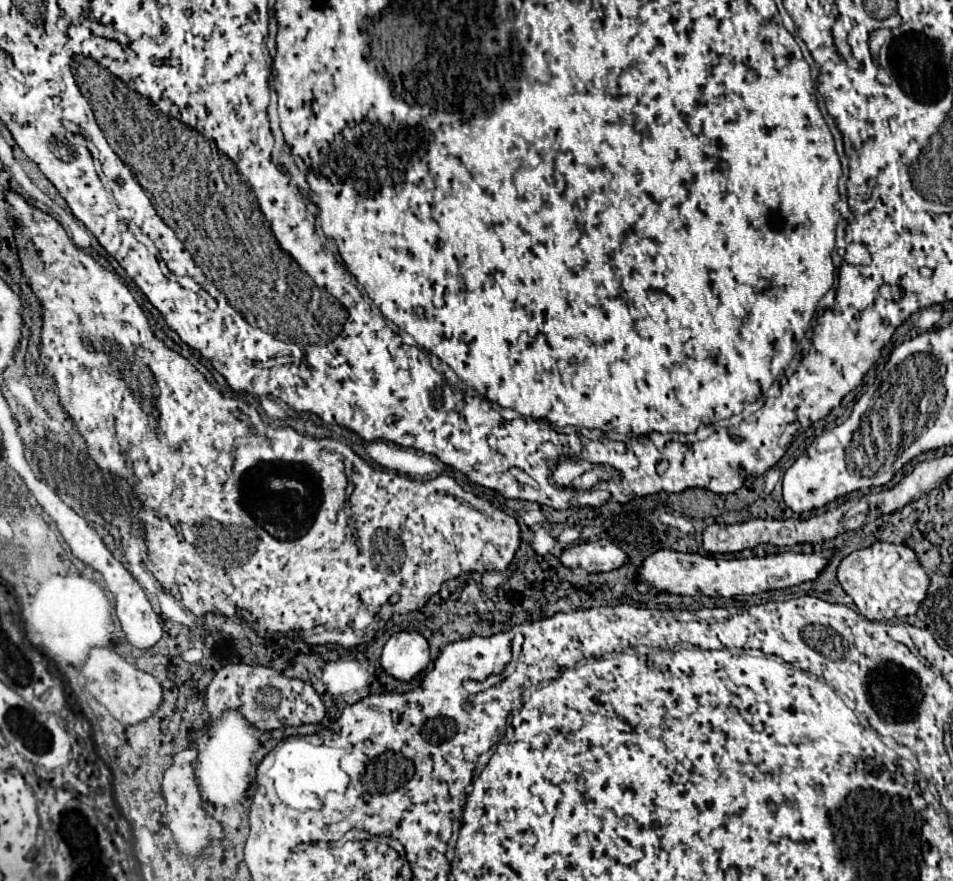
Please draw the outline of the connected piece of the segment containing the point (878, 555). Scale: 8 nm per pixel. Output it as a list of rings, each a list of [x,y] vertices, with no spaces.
[[[877,541],[871,547],[847,555],[837,567],[837,581],[841,583],[843,591],[853,599],[859,613],[865,615],[869,621],[901,619],[907,615],[915,615],[929,589],[929,575],[919,563],[915,551],[905,543],[895,545],[883,541]]]

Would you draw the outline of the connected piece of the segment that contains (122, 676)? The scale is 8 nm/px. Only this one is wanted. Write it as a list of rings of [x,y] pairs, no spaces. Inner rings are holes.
[[[97,647],[89,653],[89,659],[81,667],[81,675],[85,677],[85,687],[89,693],[107,707],[107,711],[121,721],[123,725],[135,725],[145,721],[153,715],[153,711],[161,703],[161,683],[149,675],[127,663],[123,657],[119,657],[113,649]]]

